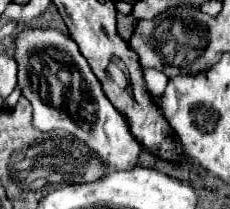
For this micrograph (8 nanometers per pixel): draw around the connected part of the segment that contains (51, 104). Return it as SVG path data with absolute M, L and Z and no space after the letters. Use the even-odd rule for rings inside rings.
M40 28L22 32L16 40L18 84L22 96L32 104L32 118L38 130L66 130L84 140L92 152L104 162L104 176L138 166L142 154L140 142L132 136L128 120L114 108L102 90L100 80L94 76L90 64L80 54L78 44L54 28Z

